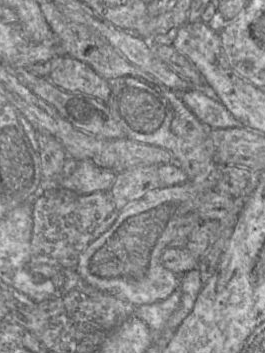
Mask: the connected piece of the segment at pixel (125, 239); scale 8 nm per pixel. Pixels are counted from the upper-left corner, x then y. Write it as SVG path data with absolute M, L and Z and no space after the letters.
M215 163L183 184L151 190L127 203L113 225L80 254L76 272L88 285L123 298L136 307L169 297L181 286L181 276L163 266L162 252L169 247L179 220L195 211L199 200L215 189L223 167Z

